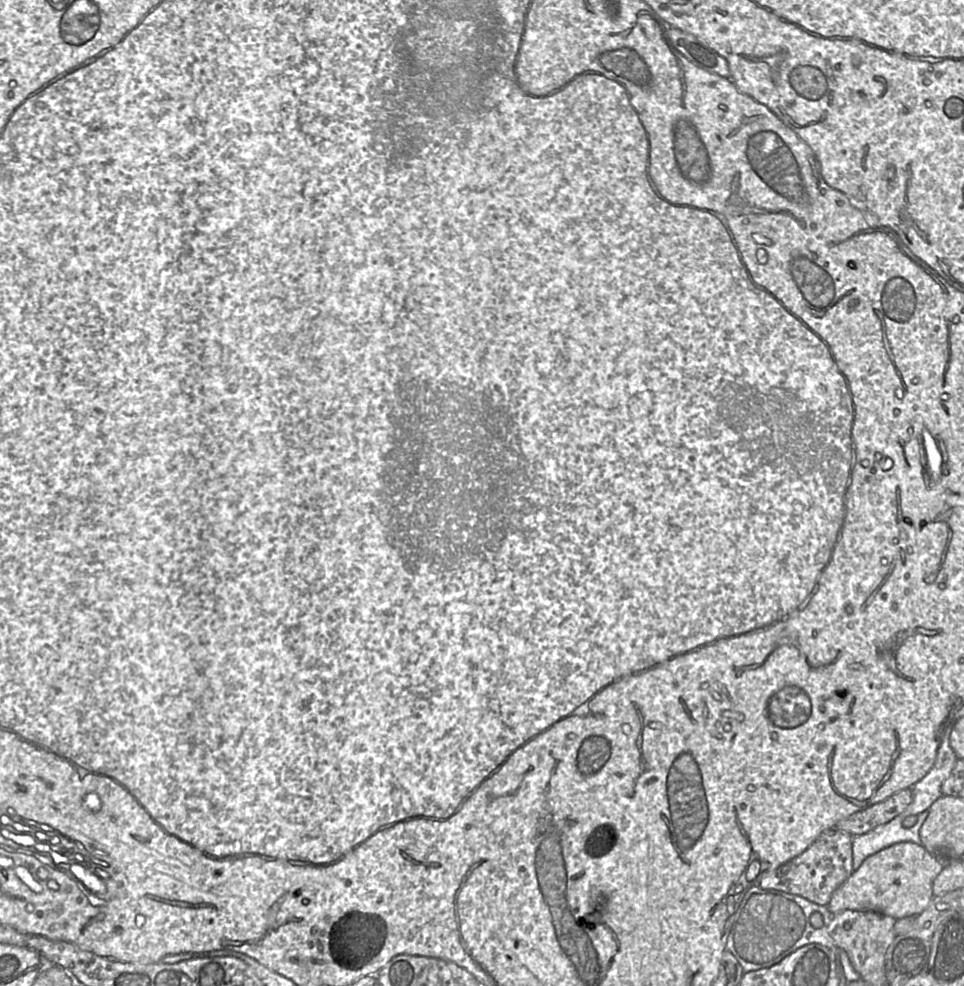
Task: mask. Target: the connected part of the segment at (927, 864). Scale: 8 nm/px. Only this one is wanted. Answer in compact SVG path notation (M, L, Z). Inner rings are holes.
M899 842L868 856L857 870L832 894L827 905L834 915L844 910L874 911L894 919L916 917L929 904L933 895L934 879L944 862L922 844Z

